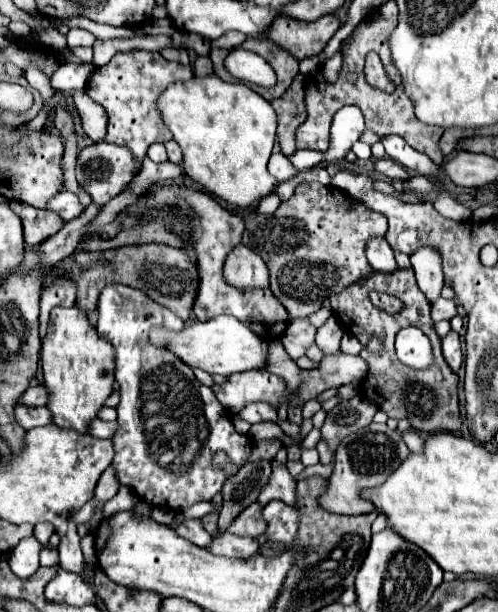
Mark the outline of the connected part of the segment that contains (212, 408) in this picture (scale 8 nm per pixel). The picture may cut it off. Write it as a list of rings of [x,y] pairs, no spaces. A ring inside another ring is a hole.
[[[107,285],[99,297],[99,321],[97,333],[109,341],[115,349],[115,379],[121,385],[121,401],[117,405],[117,421],[121,425],[119,437],[113,437],[115,459],[113,469],[117,479],[131,487],[143,501],[153,505],[169,507],[173,511],[189,509],[197,501],[211,501],[219,491],[223,481],[229,477],[221,469],[211,467],[211,457],[215,451],[225,451],[233,463],[243,465],[251,453],[251,439],[235,431],[229,411],[219,405],[211,387],[197,381],[191,367],[187,367],[175,353],[165,347],[155,347],[149,339],[153,327],[167,327],[169,331],[181,331],[183,321],[171,313],[167,307],[151,301],[145,293],[123,285]]]

